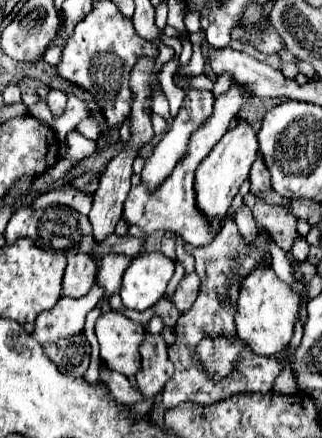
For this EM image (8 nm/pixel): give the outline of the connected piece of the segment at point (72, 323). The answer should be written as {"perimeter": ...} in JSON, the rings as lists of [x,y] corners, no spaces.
{"perimeter":[[[93,285],[89,295],[75,301],[69,301],[69,297],[61,297],[53,309],[41,311],[37,315],[31,337],[39,345],[45,345],[81,333],[85,325],[85,315],[93,307],[97,307],[101,299],[103,299],[103,289],[97,285]]]}

